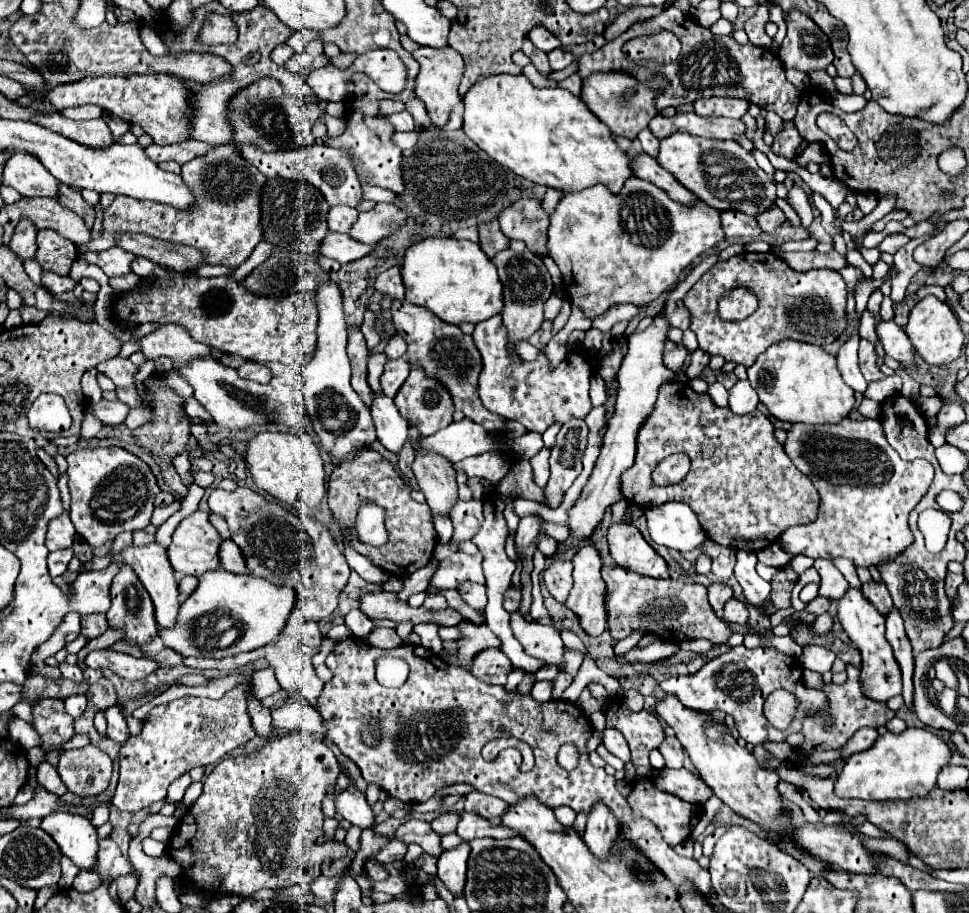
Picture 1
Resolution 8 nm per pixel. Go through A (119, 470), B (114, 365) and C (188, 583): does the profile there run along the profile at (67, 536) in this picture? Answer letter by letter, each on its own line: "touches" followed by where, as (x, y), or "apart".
A: touches (72, 522)
B: apart
C: apart

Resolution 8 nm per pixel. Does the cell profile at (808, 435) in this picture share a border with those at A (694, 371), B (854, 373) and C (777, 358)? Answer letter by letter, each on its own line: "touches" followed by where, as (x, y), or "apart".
A: apart
B: apart
C: touches (820, 423)

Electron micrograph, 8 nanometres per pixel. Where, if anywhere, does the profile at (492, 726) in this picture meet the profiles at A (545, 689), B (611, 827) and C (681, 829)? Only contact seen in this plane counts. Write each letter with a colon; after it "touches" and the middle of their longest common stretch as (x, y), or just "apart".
A: touches (538, 700)
B: touches (606, 808)
C: touches (649, 821)

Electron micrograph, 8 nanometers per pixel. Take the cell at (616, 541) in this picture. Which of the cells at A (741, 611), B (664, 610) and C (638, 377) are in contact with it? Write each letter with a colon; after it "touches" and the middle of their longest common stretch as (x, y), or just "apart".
A: apart
B: touches (637, 573)
C: touches (615, 501)

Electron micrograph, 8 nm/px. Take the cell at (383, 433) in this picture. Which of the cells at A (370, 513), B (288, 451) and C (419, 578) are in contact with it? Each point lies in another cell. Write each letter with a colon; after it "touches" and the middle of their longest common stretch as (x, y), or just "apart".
A: apart
B: apart
C: apart

